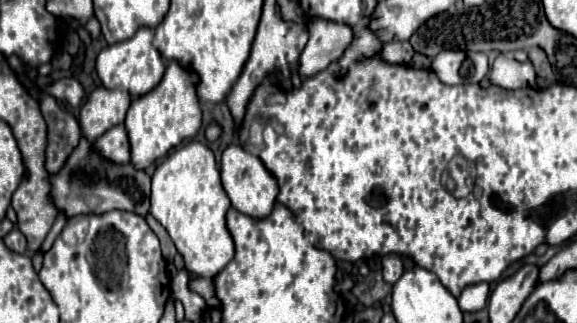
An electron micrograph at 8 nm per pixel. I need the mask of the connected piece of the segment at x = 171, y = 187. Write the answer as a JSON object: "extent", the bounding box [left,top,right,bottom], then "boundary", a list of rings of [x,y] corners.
{"extent":[150,142,234,278],"boundary":[[[188,142],[174,150],[154,172],[152,176],[152,208],[150,214],[168,230],[176,250],[182,254],[186,270],[202,278],[214,278],[232,258],[234,258],[234,240],[226,228],[226,212],[230,208],[230,198],[222,188],[220,170],[212,150],[202,142]]]}

